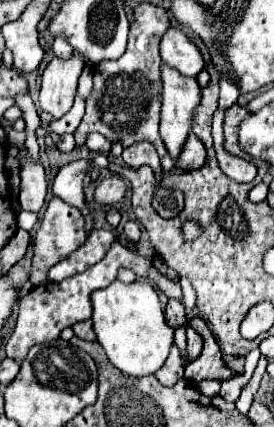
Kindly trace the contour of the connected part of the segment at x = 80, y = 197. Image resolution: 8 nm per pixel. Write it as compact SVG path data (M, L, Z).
M79 159L59 169L57 177L53 179L51 189L55 197L79 207L84 217L89 217L90 212L85 202L83 179L91 161Z

